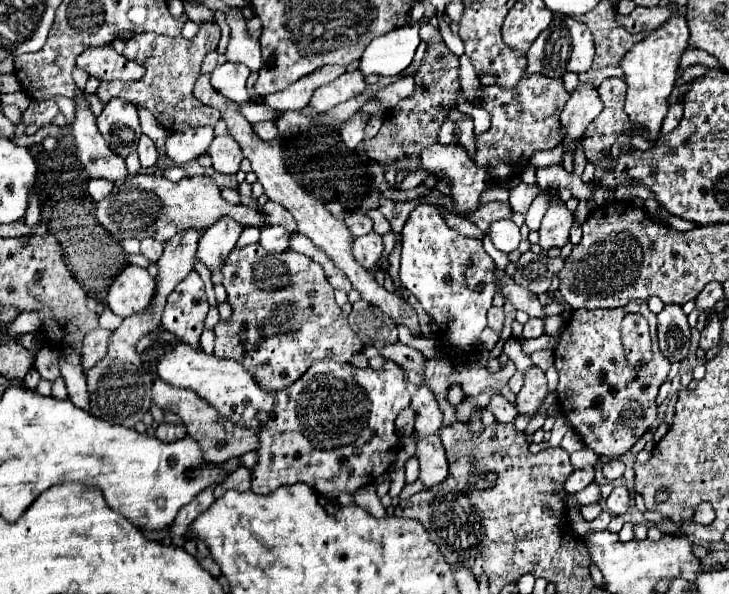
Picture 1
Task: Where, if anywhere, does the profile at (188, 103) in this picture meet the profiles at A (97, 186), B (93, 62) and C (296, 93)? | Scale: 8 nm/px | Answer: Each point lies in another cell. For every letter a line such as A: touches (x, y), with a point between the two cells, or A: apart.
A: apart
B: touches (125, 80)
C: apart

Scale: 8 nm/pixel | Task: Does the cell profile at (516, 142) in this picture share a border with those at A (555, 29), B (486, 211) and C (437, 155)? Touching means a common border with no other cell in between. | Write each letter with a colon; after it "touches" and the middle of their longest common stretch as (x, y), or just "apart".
A: touches (544, 75)
B: apart
C: touches (480, 165)

